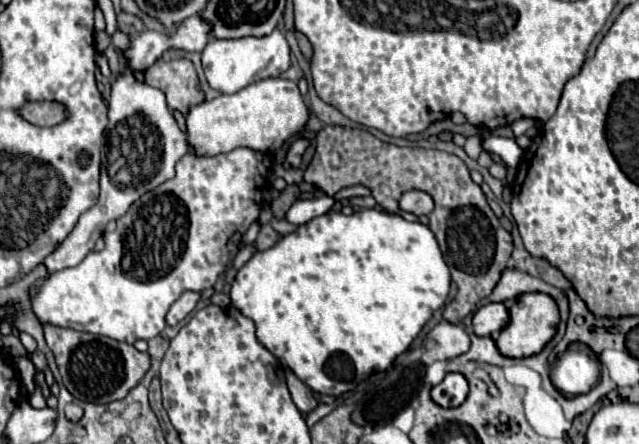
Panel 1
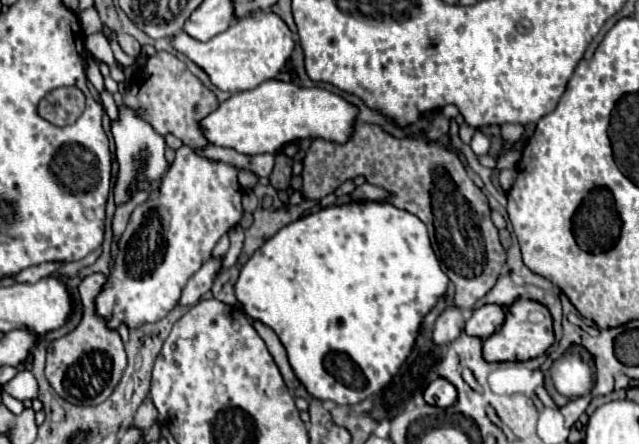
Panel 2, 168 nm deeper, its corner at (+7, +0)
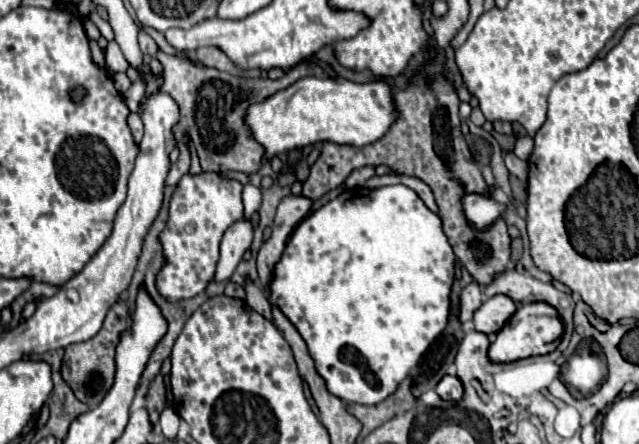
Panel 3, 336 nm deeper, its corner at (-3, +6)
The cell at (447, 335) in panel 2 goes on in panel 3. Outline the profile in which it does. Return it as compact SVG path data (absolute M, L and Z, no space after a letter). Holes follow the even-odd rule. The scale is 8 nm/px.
M470 282L460 294L460 322L472 320L480 304L482 304L482 288L478 282Z

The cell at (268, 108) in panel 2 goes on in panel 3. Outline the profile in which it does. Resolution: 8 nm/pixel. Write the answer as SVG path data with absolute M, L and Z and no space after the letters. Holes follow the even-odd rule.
M302 78L288 86L288 90L280 90L280 94L262 104L250 106L246 114L254 138L266 148L268 156L318 142L366 146L380 140L396 118L398 110L392 88L384 80L358 84L346 78Z

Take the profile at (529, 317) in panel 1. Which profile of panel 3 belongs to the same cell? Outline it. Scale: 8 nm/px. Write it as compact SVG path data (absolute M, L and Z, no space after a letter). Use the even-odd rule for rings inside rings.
M546 302L524 304L498 332L496 342L488 350L488 358L496 364L502 364L502 362L514 362L514 360L530 358L530 356L548 354L556 348L556 342L560 336L562 336L562 320L556 314L556 310L552 310L552 306L548 306Z

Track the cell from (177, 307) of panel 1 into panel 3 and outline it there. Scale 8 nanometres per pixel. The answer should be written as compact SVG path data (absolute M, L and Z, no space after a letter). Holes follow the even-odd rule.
M238 220L226 230L220 244L220 260L218 260L218 268L214 276L216 282L230 280L244 252L250 248L252 238L254 238L254 228L250 220Z

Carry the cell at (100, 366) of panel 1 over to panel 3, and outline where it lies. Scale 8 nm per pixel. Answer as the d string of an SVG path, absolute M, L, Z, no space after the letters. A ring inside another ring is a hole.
M116 302L112 306L112 310L106 314L106 320L100 328L100 332L80 344L72 344L66 348L66 356L64 356L64 364L62 364L62 376L64 380L70 384L72 392L76 394L76 398L84 404L100 404L106 388L112 386L114 382L114 350L116 350L116 342L120 340L120 334L128 328L128 306Z

